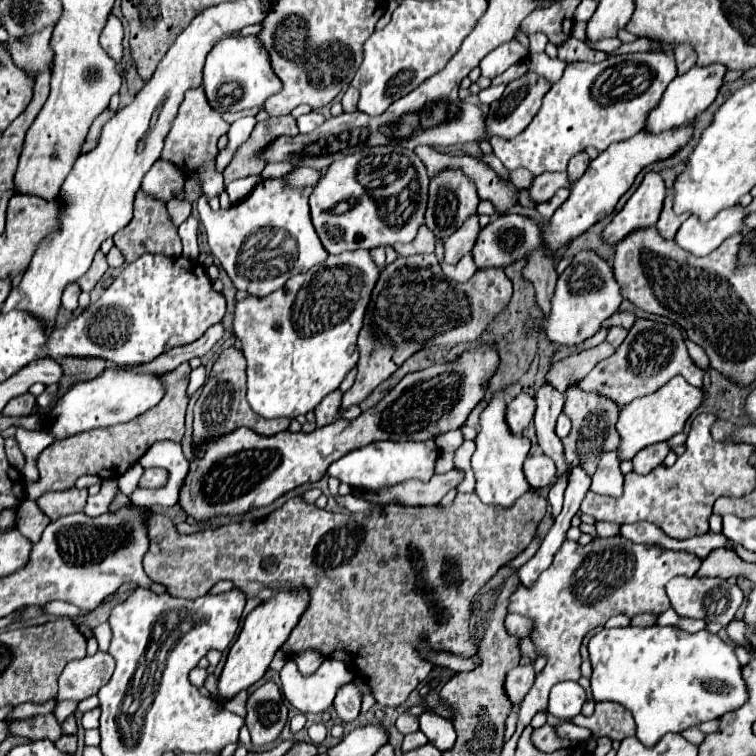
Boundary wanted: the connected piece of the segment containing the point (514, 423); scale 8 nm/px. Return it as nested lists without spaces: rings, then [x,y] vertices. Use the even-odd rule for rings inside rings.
[[[524,392],[520,396],[516,396],[506,408],[506,424],[508,424],[510,432],[512,434],[522,434],[522,430],[532,422],[534,410],[536,410],[534,398],[530,398]]]

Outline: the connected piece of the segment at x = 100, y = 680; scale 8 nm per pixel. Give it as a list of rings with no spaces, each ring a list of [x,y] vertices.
[[[96,652],[94,656],[72,660],[58,676],[58,698],[74,702],[86,700],[110,680],[112,672],[114,658],[108,652]]]

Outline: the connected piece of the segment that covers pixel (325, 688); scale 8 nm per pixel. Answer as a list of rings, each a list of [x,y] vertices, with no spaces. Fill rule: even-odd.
[[[326,658],[322,666],[310,676],[302,676],[292,660],[288,660],[280,670],[280,690],[284,698],[306,714],[328,710],[340,684],[348,684],[352,680],[354,672],[334,658]]]

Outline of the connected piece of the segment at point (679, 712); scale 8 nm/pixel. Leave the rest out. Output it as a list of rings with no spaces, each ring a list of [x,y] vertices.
[[[602,628],[588,642],[592,675],[590,688],[595,702],[610,701],[628,708],[638,726],[638,740],[654,746],[664,734],[680,734],[702,722],[716,720],[726,712],[734,712],[748,700],[748,688],[742,678],[742,666],[734,648],[708,630],[688,634],[678,628]]]

